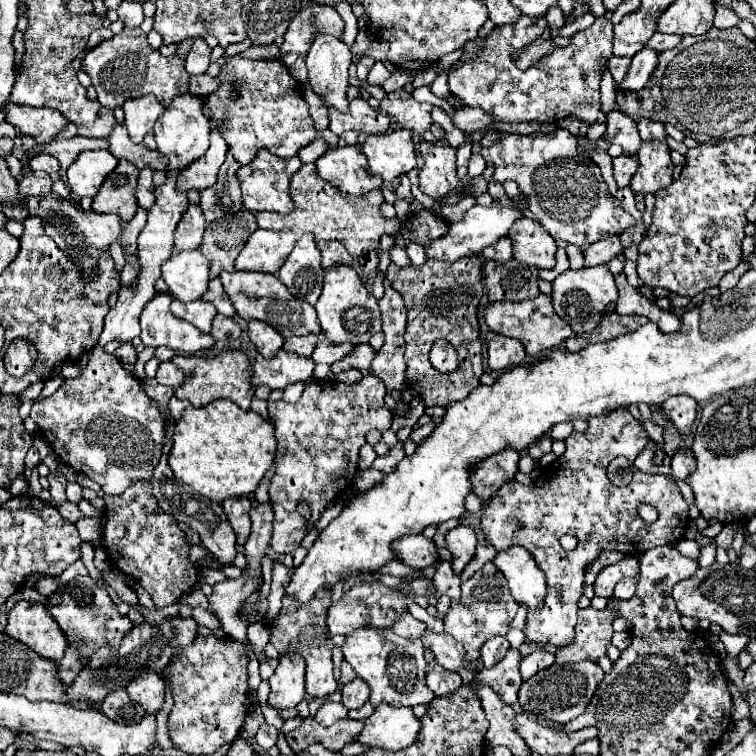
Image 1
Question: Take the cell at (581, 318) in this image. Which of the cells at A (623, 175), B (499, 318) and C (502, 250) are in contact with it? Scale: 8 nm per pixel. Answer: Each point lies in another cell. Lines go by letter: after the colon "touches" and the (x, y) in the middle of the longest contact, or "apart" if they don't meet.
A: apart
B: touches (561, 317)
C: apart

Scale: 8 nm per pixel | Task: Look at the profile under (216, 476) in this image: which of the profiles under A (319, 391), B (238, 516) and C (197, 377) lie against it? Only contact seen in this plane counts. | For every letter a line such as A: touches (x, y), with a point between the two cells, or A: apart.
A: touches (275, 439)
B: touches (235, 497)
C: touches (220, 398)

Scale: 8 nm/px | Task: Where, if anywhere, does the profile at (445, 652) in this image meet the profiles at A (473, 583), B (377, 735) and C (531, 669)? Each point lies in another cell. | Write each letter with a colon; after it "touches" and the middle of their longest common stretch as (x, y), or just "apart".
A: touches (459, 642)
B: apart
C: apart

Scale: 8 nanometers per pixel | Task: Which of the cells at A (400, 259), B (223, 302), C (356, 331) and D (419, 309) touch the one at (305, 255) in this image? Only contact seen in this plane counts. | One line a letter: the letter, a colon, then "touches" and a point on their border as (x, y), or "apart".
A: apart
B: apart
C: touches (321, 287)
D: apart

